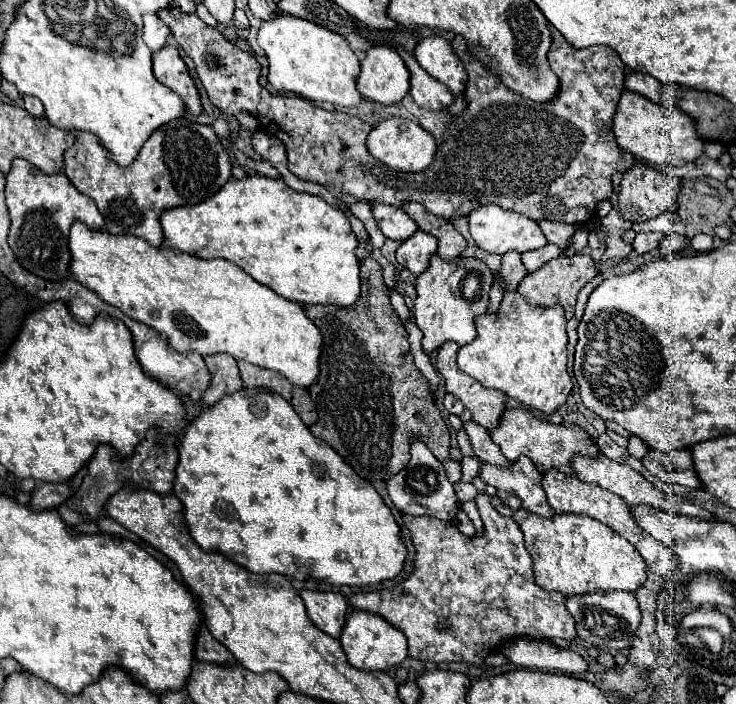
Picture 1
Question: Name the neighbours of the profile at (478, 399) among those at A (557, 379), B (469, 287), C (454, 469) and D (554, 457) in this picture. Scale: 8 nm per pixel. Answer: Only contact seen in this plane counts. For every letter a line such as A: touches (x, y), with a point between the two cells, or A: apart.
A: touches (474, 378)
B: touches (449, 340)
C: apart
D: touches (498, 420)

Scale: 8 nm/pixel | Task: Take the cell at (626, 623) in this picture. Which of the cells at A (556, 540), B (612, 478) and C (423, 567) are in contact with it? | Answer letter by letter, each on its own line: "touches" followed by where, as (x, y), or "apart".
A: touches (601, 590)
B: apart
C: touches (570, 615)

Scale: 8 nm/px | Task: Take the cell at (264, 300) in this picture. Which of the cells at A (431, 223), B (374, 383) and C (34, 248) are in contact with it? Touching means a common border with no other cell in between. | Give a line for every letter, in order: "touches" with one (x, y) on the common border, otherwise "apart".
A: apart
B: touches (321, 341)
C: touches (68, 236)

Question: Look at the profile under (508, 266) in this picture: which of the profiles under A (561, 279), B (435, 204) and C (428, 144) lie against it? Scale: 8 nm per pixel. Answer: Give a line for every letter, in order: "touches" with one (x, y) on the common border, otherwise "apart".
A: touches (521, 280)
B: apart
C: apart

